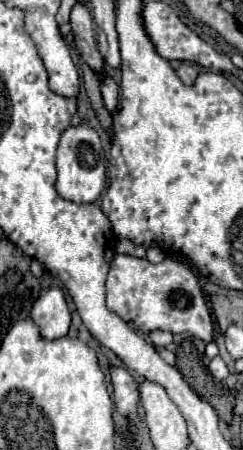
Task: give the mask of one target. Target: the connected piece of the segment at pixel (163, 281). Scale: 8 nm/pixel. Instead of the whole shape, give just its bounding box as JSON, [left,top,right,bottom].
[106,254,214,342]

